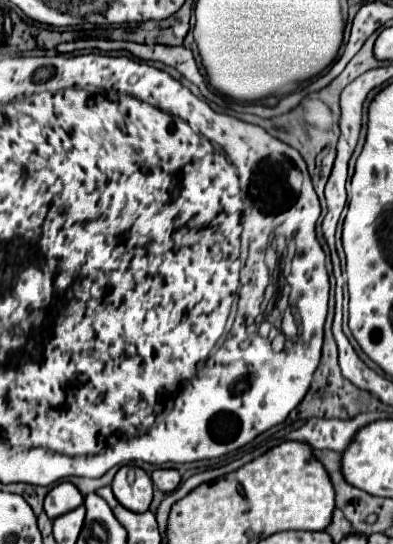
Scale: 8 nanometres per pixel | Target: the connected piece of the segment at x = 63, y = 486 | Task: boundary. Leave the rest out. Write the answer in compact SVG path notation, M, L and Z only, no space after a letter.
M60 482L48 492L44 500L44 512L54 520L66 512L72 512L82 504L84 496L80 494L80 490L72 482Z

